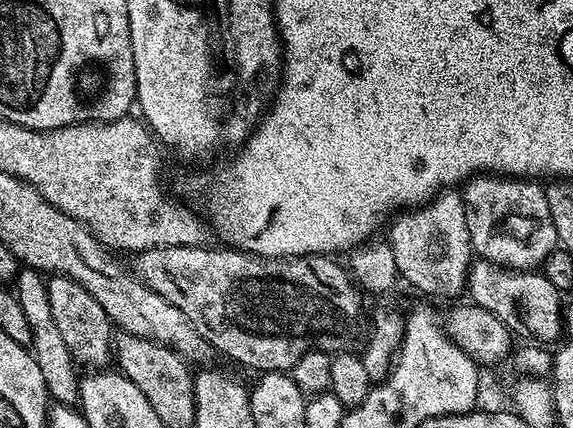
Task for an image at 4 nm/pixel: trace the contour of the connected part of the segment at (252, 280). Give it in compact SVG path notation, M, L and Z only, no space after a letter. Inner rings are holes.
M175 245L174 247L154 247L153 249L147 249L141 253L135 254L130 261L131 268L134 270L137 277L140 278L142 283L146 283L146 287L150 287L150 291L154 291L158 295L162 295L162 299L166 299L166 303L174 303L174 307L178 307L178 311L182 311L182 315L186 315L186 319L190 319L192 326L197 329L202 336L208 340L209 346L213 350L216 349L220 353L225 353L232 361L237 361L240 365L245 365L248 369L256 369L255 371L291 371L294 367L294 363L298 363L298 359L302 359L302 355L306 355L306 351L310 351L312 348L321 349L323 353L331 353L333 355L347 350L348 345L352 341L352 333L348 328L355 323L360 317L360 296L362 296L361 290L358 288L356 281L353 280L351 272L342 264L339 265L339 260L333 259L328 255L309 255L307 257L256 257L253 253L242 253L238 249L233 249L231 247L219 247L220 249L208 249L204 245ZM264 277L288 277L288 281L264 281Z

